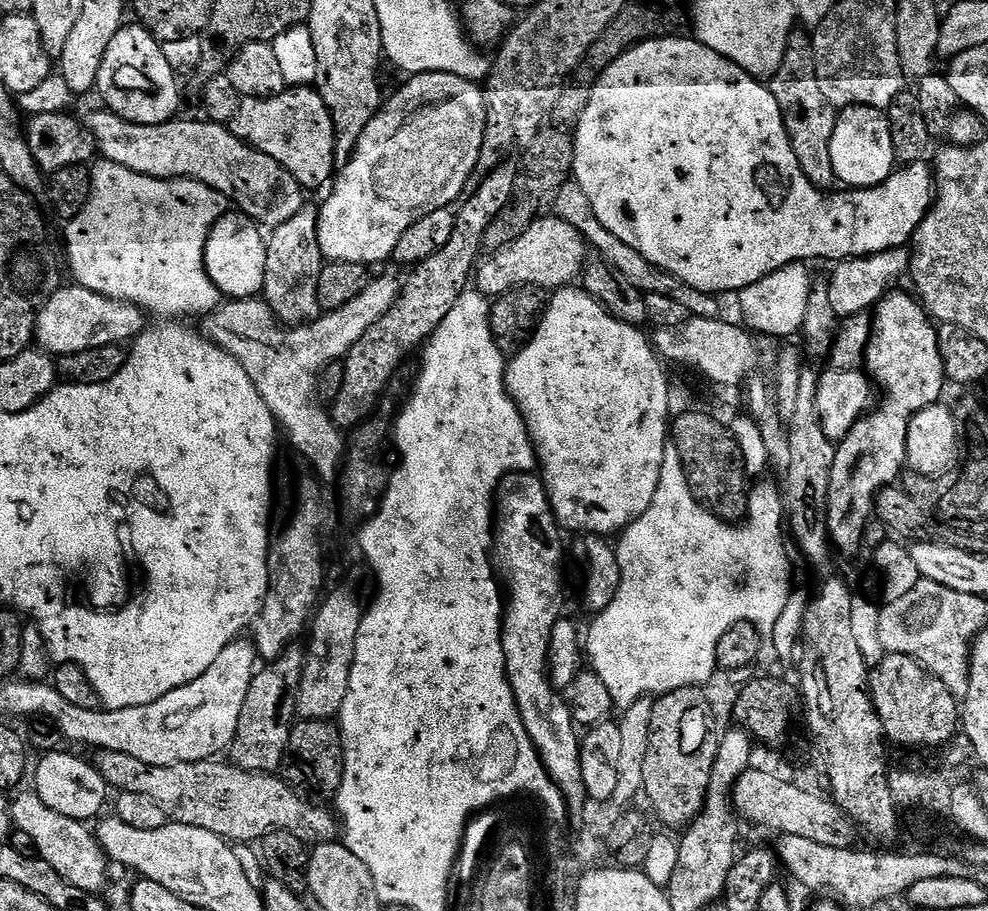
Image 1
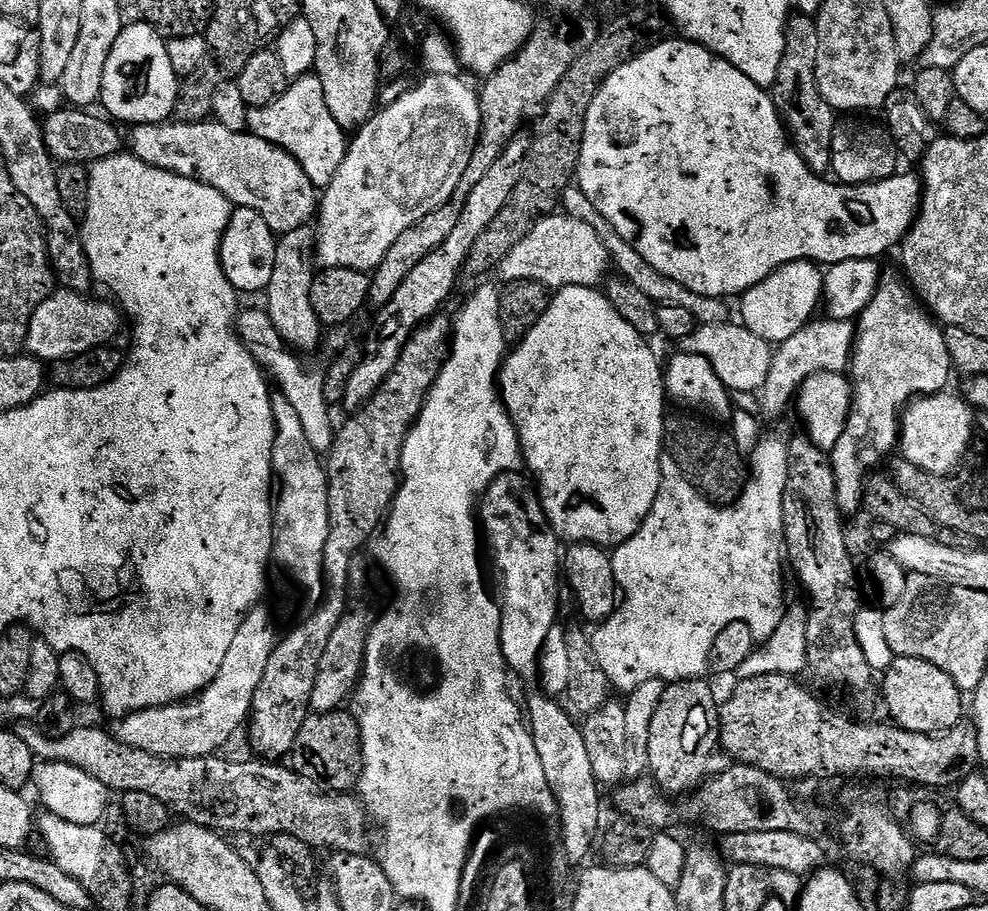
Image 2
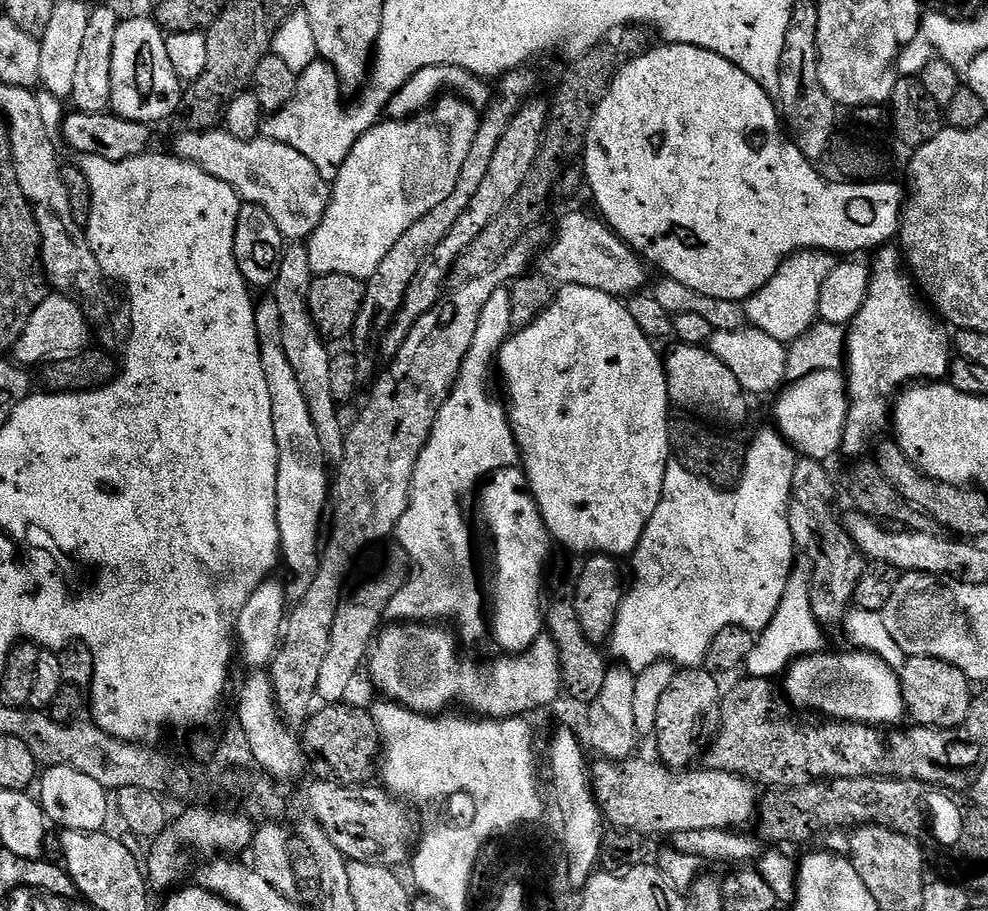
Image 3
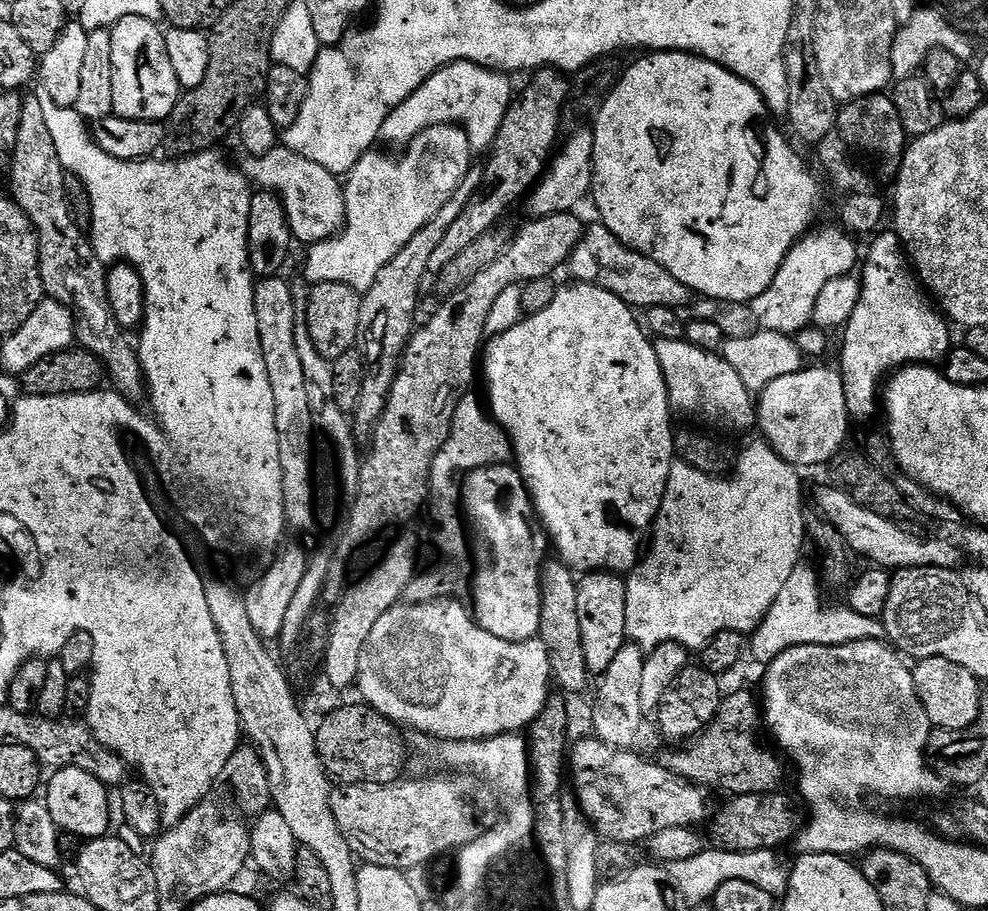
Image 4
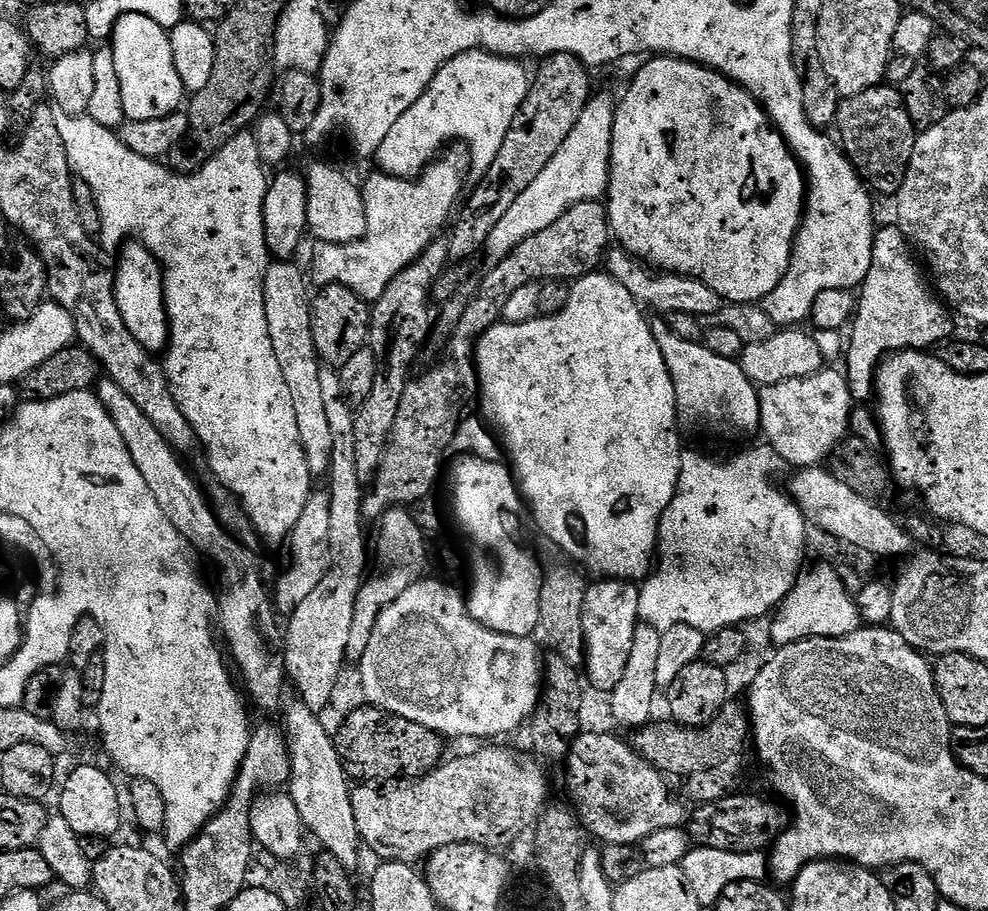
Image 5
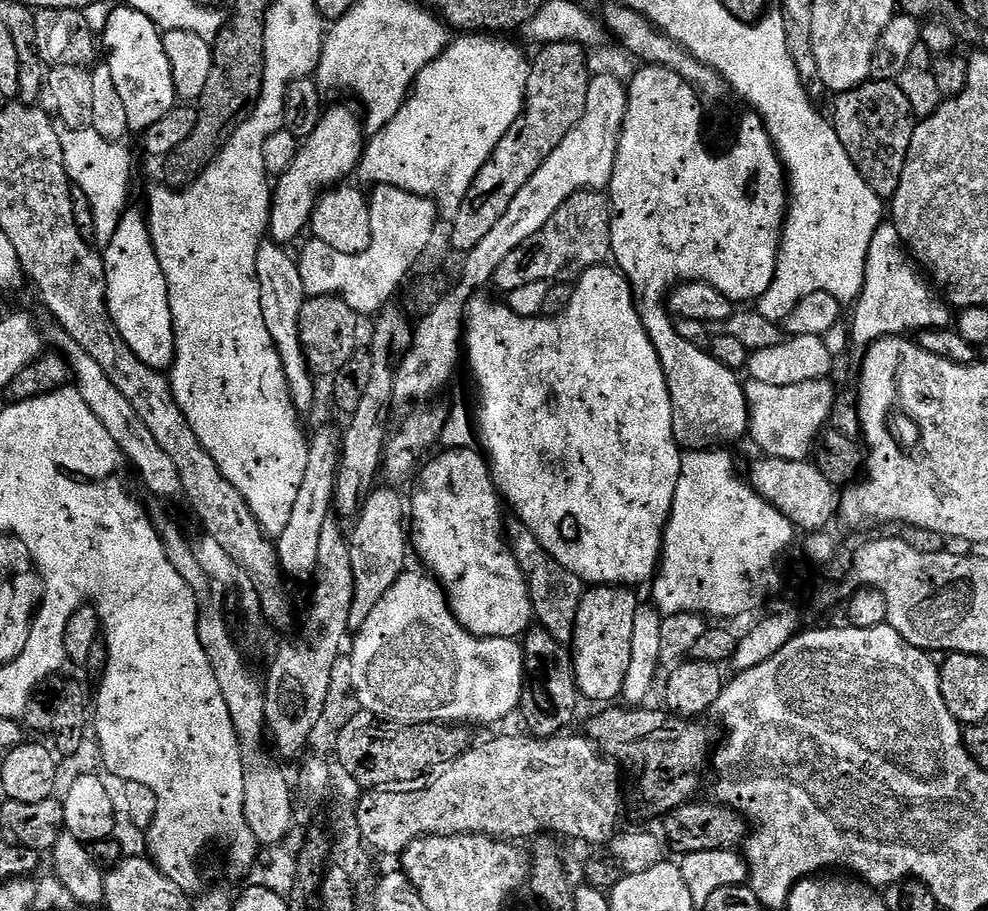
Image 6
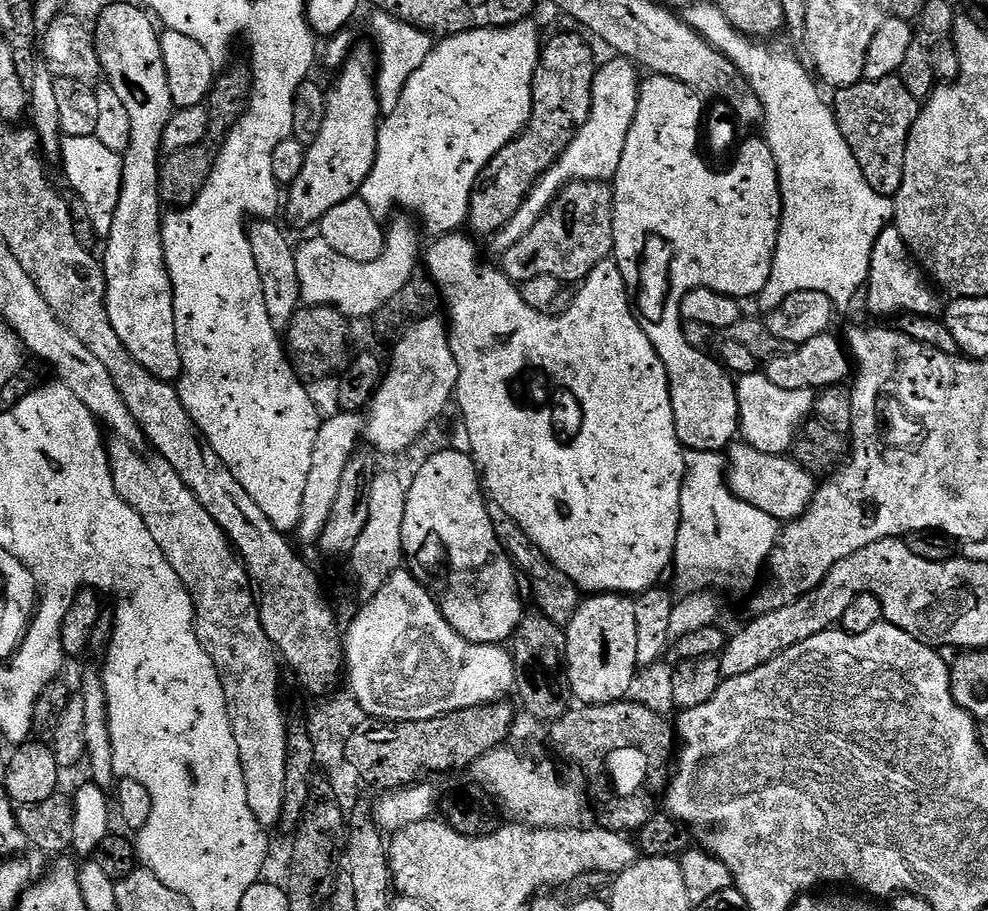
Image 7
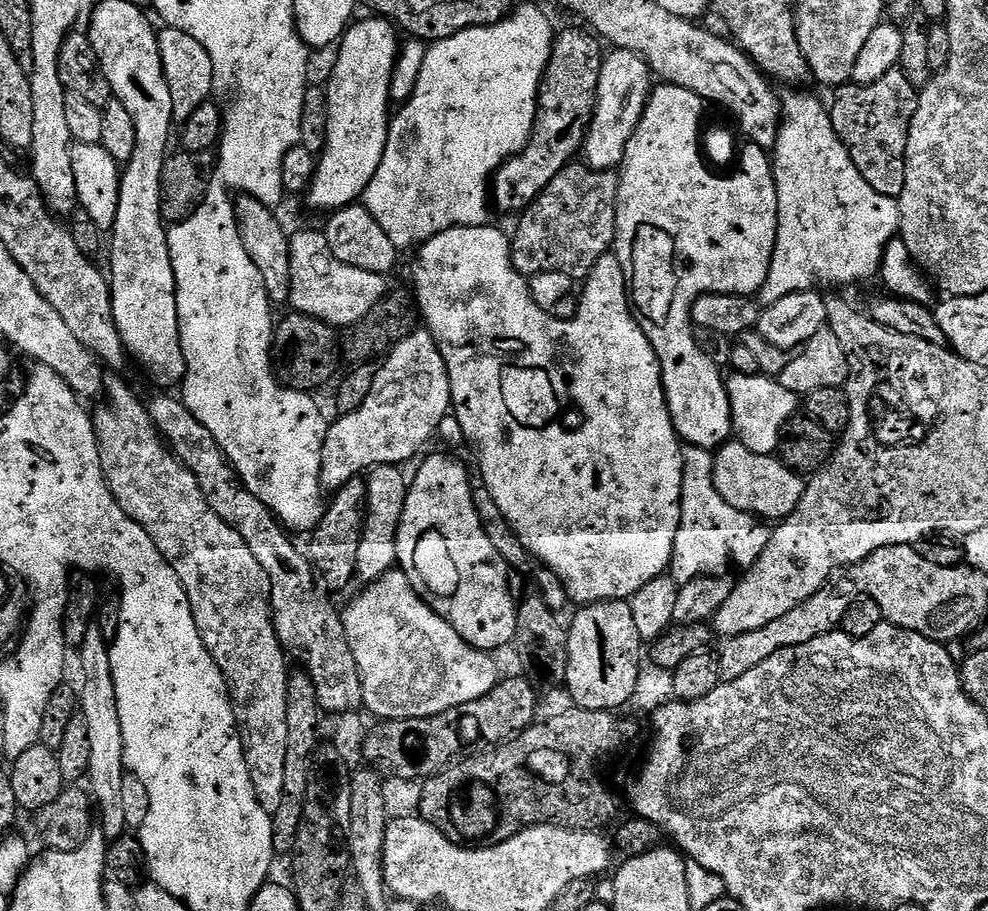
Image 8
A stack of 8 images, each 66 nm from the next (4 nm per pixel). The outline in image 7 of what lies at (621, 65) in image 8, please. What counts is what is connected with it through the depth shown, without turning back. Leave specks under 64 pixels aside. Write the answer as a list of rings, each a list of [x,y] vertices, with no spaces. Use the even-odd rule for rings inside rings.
[[[617,56],[611,59],[597,67],[587,122],[578,129],[557,161],[537,179],[524,202],[516,208],[515,214],[493,235],[492,242],[496,253],[503,254],[510,246],[516,245],[525,237],[565,185],[575,180],[608,182],[615,179],[622,152],[625,150],[626,134],[629,133],[634,114],[637,112],[640,78],[637,78],[637,67],[631,61]]]

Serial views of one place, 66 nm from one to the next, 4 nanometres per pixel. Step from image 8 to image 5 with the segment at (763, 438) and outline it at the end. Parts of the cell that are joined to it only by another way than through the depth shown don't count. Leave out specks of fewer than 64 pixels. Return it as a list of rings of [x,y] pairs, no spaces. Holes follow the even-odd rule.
[[[821,370],[806,378],[761,387],[758,403],[758,424],[769,446],[786,463],[793,464],[793,469],[823,465],[832,449],[849,435],[849,415],[854,401],[847,379],[836,372]]]

